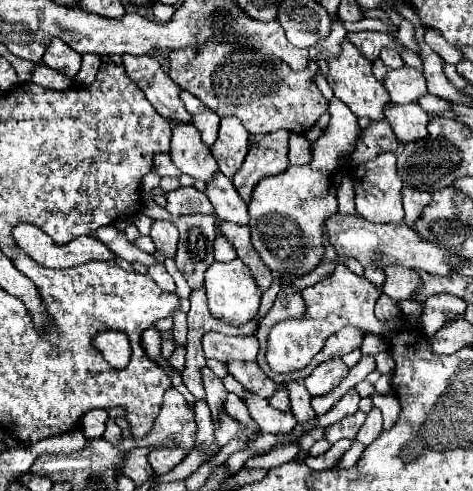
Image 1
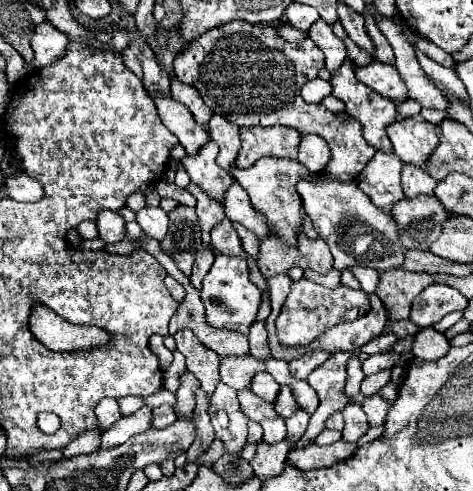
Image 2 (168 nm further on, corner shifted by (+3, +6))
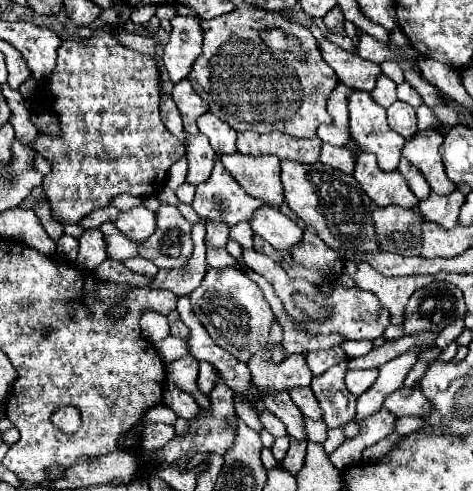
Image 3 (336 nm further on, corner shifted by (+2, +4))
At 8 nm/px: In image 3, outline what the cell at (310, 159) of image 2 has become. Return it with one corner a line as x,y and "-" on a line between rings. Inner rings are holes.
325,143
323,149
321,149
319,161
335,167
335,169
347,173
347,175
351,175
353,169
355,169
355,157
353,157
351,149
347,149
347,147
333,147
333,145

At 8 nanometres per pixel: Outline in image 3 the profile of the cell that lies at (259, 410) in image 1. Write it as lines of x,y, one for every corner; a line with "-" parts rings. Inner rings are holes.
285,435
285,437
281,437
281,439
275,439
275,445
273,445
273,455
275,455
275,459
277,461
281,461
281,459
285,459
285,455
287,455
287,449
289,449
289,443
291,443
291,439

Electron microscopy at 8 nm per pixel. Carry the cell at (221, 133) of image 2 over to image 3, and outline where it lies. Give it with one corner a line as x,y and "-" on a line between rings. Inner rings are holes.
211,111
197,119
197,127
209,139
209,143
217,155
237,151
237,145
235,145
237,131
233,131
229,125
225,125
221,119
217,119

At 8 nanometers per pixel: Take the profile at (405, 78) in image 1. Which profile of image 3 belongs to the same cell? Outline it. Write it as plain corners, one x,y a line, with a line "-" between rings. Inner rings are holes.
321,39
319,49
323,61
337,73
341,83
359,91
373,91
377,75
381,73
381,67
377,63
365,61
359,55
349,53
327,39

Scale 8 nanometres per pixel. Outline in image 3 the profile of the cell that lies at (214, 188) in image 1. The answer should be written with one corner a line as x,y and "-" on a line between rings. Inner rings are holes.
265,205
263,209
259,209
249,223
253,233
261,235
277,251
301,245
303,241
303,229
273,205

